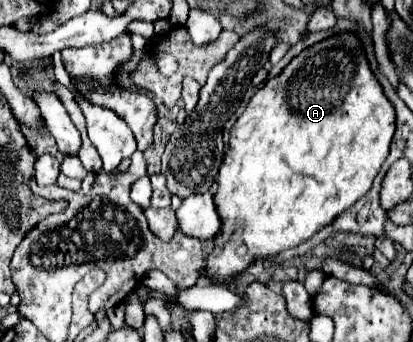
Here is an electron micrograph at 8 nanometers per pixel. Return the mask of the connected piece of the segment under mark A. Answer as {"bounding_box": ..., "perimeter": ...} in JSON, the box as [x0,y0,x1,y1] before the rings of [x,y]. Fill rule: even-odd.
{"bounding_box":[206,31,396,279],"perimeter":[[[352,31],[334,33],[334,35],[322,39],[320,43],[308,47],[306,51],[302,51],[298,57],[294,57],[282,69],[280,75],[268,79],[266,85],[256,91],[256,95],[246,105],[246,111],[238,117],[236,125],[230,131],[230,149],[224,157],[222,167],[220,167],[218,191],[214,195],[216,209],[222,217],[222,229],[220,229],[220,235],[216,235],[212,253],[206,259],[206,267],[210,269],[210,273],[218,273],[224,279],[230,275],[236,275],[236,273],[244,271],[248,267],[248,263],[256,257],[272,257],[284,249],[300,245],[302,241],[310,239],[316,231],[320,231],[324,225],[328,225],[332,219],[336,219],[336,215],[340,211],[346,211],[348,207],[352,207],[352,203],[356,203],[356,199],[364,197],[368,193],[368,189],[372,187],[374,177],[378,175],[384,159],[388,157],[394,131],[396,131],[396,111],[394,111],[392,103],[388,101],[388,97],[384,95],[384,89],[382,89],[380,81],[376,79],[376,75],[374,75],[374,71],[366,59],[364,45],[356,33],[352,33]]]}

